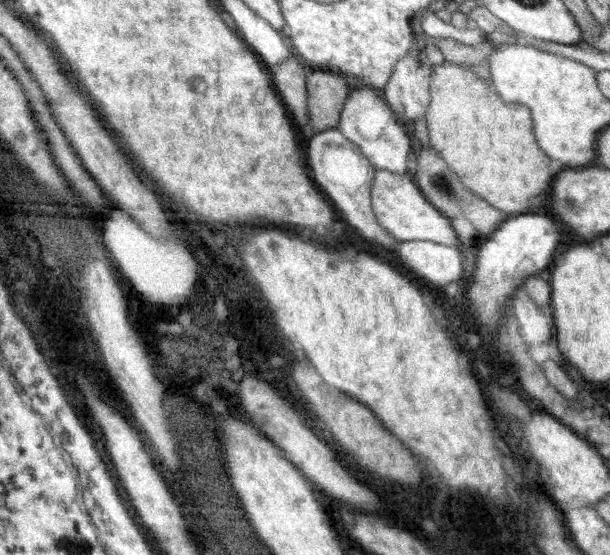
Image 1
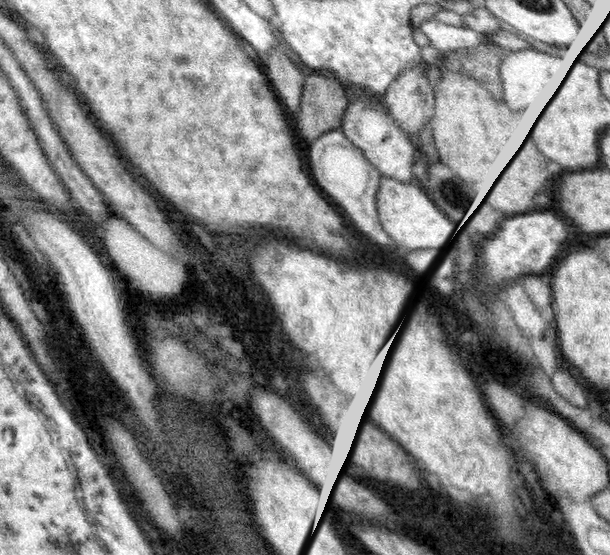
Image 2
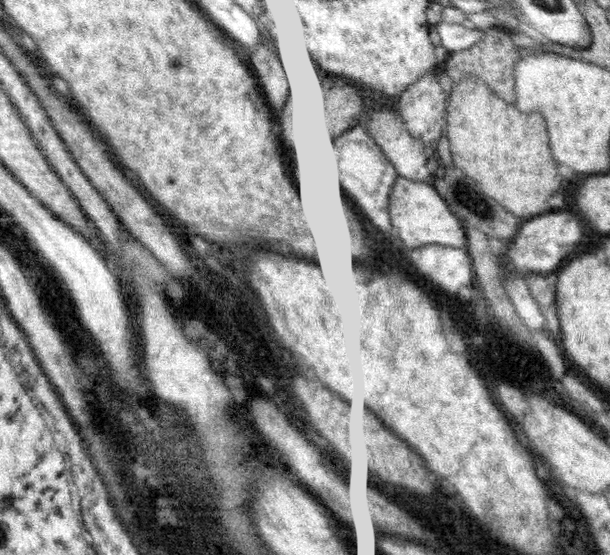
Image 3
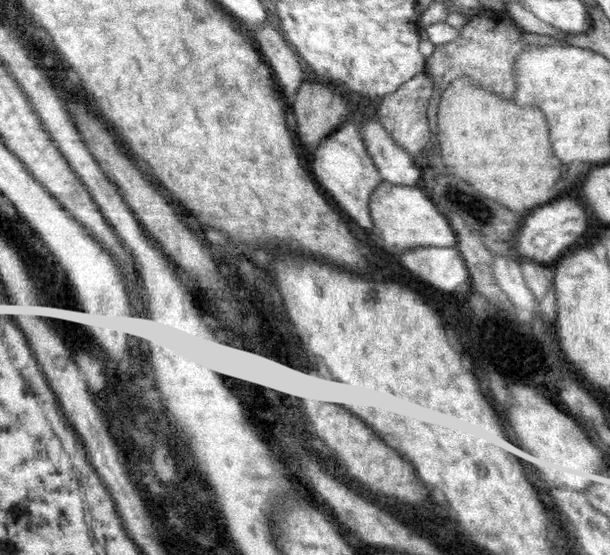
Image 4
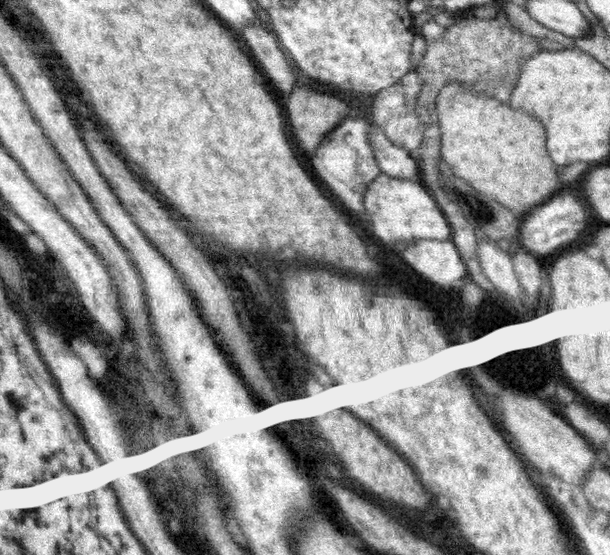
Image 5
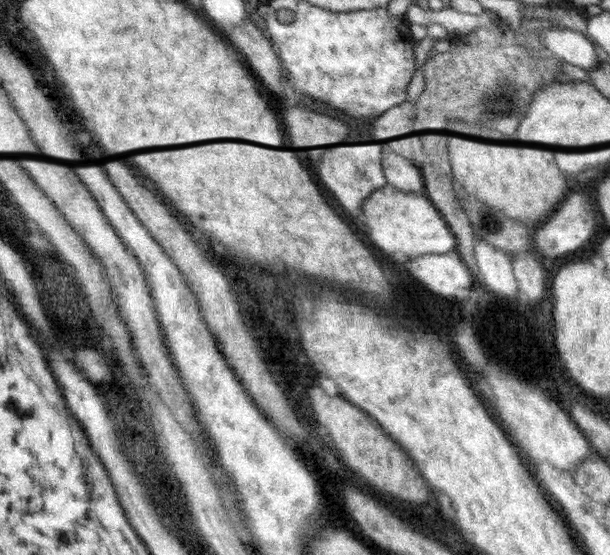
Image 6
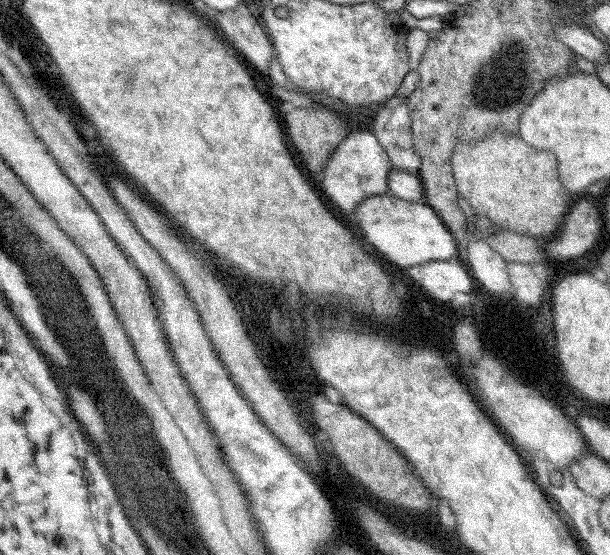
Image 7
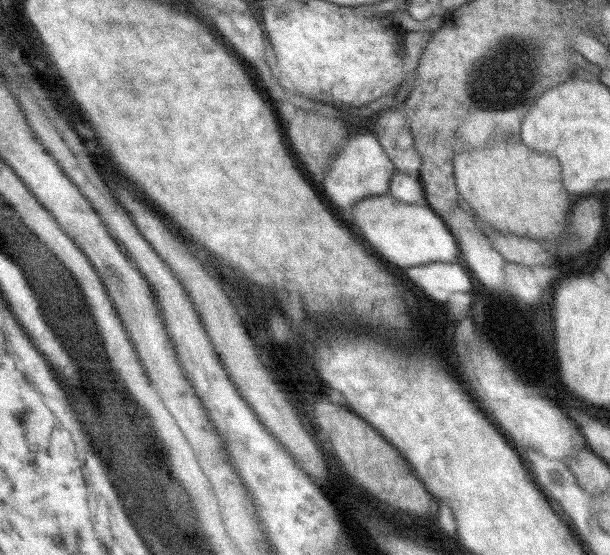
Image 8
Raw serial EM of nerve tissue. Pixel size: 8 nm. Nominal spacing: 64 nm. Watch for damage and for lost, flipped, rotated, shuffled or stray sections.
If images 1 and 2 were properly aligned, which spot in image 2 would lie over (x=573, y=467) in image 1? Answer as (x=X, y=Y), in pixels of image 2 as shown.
(x=572, y=466)

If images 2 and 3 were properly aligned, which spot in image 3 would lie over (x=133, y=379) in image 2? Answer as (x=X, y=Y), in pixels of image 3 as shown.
(x=133, y=382)

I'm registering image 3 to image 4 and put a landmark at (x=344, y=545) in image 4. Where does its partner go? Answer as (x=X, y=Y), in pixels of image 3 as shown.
(x=339, y=539)

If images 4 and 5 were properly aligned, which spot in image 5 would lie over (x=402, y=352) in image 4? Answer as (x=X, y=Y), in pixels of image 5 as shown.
(x=397, y=348)

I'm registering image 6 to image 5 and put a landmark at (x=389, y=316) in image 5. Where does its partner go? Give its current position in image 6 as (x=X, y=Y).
(x=392, y=324)

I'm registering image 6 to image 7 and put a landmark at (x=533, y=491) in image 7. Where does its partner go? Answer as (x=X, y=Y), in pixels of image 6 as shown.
(x=533, y=490)

